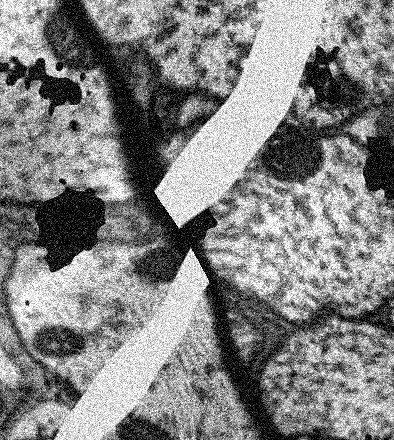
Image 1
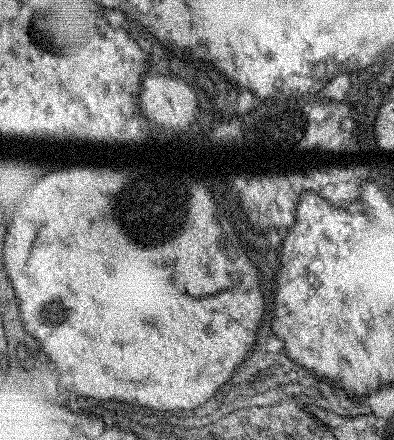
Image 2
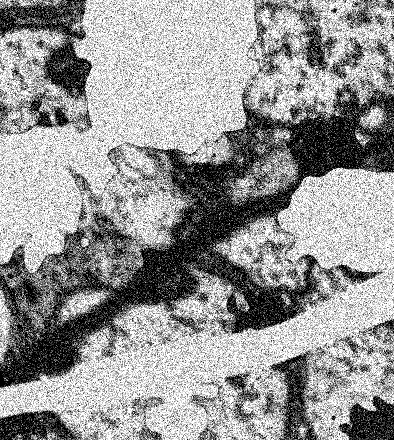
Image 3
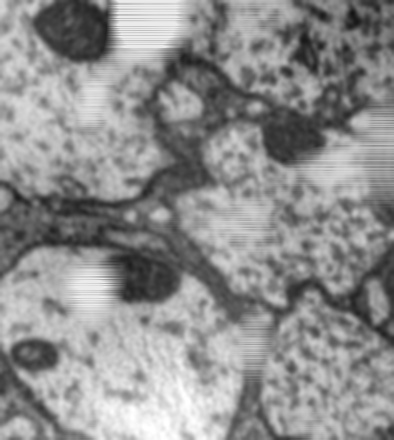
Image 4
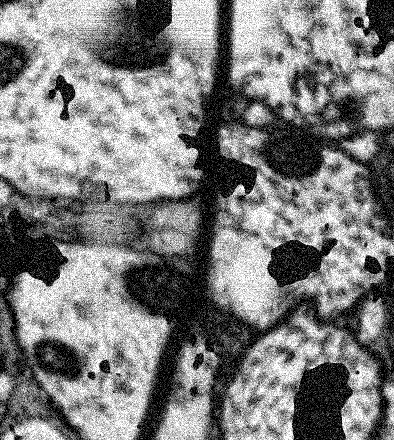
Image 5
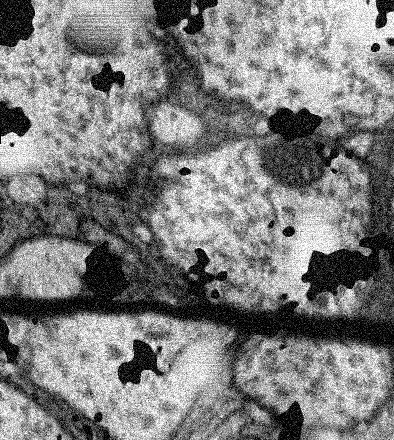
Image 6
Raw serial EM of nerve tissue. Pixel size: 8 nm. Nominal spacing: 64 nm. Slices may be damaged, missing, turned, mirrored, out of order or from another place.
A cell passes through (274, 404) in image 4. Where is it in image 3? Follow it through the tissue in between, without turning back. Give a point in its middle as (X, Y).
(365, 386)

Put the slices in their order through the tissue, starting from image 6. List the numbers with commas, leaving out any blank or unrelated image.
6, 2, 3, 4, 5, 1

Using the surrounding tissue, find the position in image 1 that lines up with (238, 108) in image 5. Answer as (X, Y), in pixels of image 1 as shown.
(169, 108)

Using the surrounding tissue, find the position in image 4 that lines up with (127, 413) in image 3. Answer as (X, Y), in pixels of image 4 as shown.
(81, 374)

